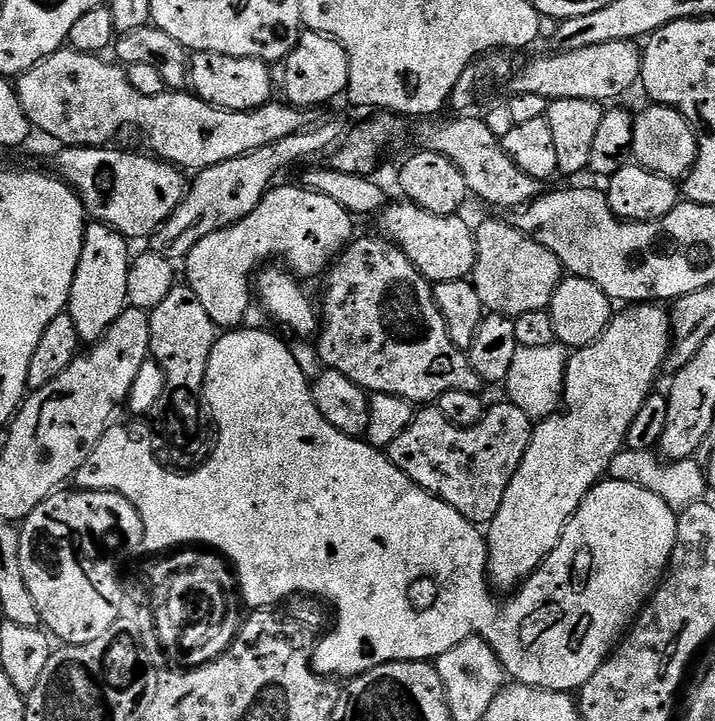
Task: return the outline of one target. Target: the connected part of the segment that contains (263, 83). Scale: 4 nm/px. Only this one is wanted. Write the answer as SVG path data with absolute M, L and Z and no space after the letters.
M198 52L191 57L188 65L188 80L191 91L206 103L235 112L249 112L252 108L261 108L273 99L272 72L268 68L271 67L265 61L254 58Z

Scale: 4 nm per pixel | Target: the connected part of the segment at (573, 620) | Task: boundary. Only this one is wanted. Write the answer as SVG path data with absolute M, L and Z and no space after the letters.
M611 478L601 479L586 494L582 506L572 516L562 534L560 544L540 563L540 569L532 573L527 580L521 583L518 589L520 595L520 664L508 664L507 675L517 684L525 684L531 688L541 688L547 692L579 693L581 688L598 674L600 667L608 661L614 649L619 645L622 637L631 629L635 619L639 616L645 604L652 599L652 593L660 587L665 579L669 564L672 563L672 551L676 545L676 517L670 506L658 494L646 490L642 486L634 486L630 482L618 482Z

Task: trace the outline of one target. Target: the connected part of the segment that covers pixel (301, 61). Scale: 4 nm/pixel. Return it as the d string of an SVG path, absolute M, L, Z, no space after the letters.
M301 31L300 40L294 46L288 59L283 61L284 92L287 103L293 108L316 110L319 104L328 104L335 96L343 97L348 86L348 55L342 45L332 36L324 36L321 32Z

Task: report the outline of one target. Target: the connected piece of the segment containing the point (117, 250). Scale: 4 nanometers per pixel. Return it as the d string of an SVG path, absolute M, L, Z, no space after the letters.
M92 222L85 227L82 258L70 286L66 314L78 329L81 341L91 346L104 337L114 321L129 307L126 278L130 263L129 241L109 224Z

